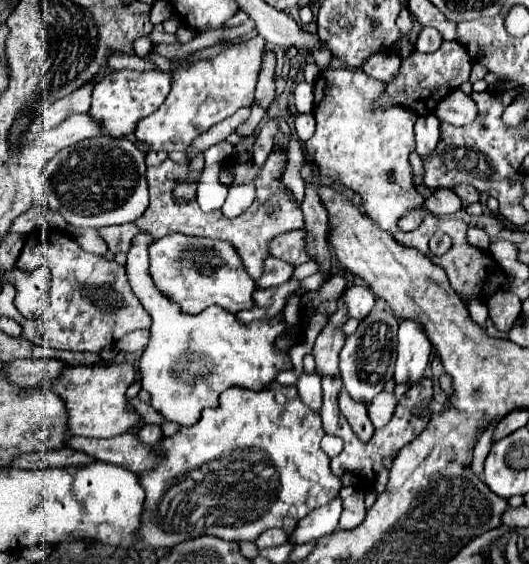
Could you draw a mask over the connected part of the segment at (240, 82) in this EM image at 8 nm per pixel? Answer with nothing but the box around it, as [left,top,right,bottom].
[134,35,264,151]

